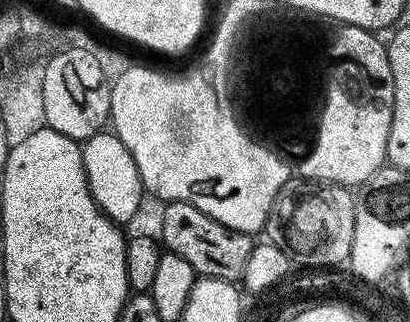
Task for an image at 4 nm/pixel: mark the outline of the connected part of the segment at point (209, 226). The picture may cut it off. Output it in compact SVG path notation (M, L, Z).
M169 201L162 208L163 218L159 221L158 236L166 252L181 255L181 259L188 261L189 267L193 267L199 277L242 282L245 263L249 263L249 255L256 246L252 234L225 227L217 223L217 219L205 215L205 211L184 201Z

